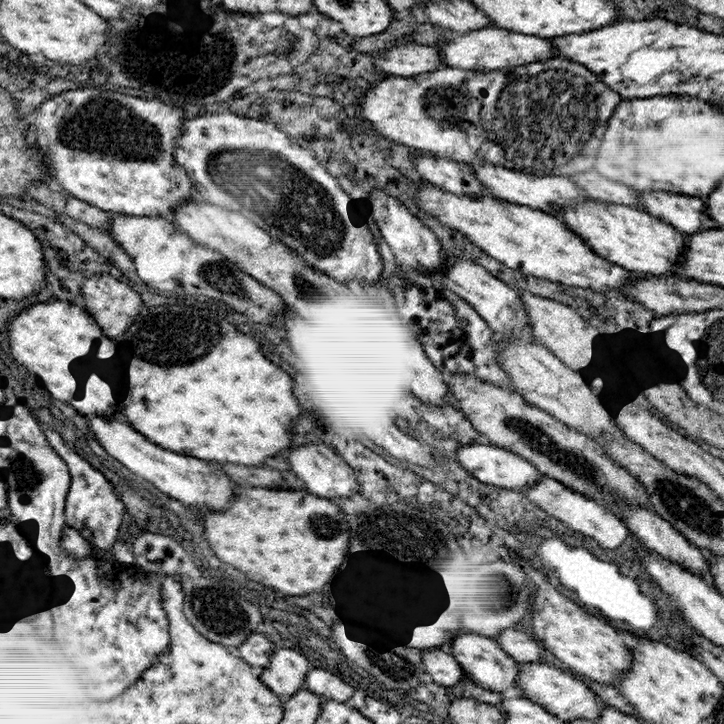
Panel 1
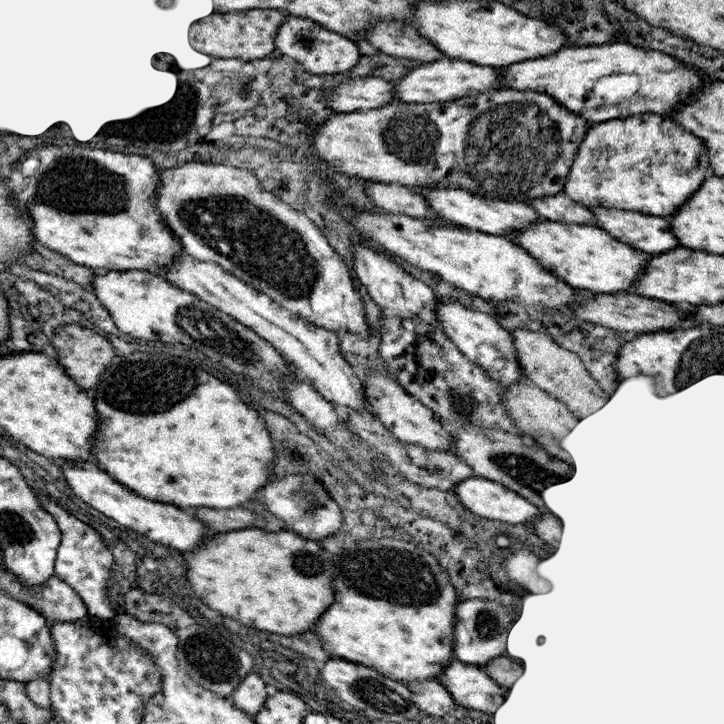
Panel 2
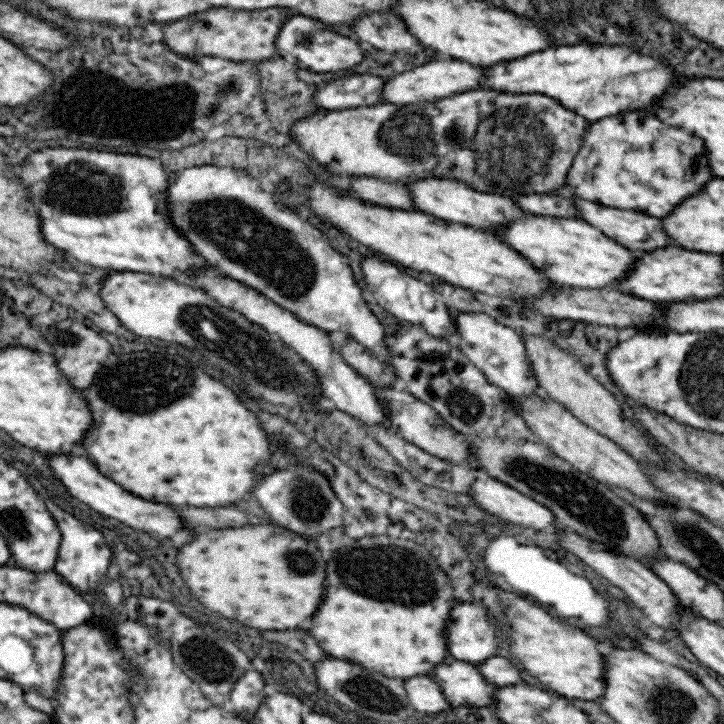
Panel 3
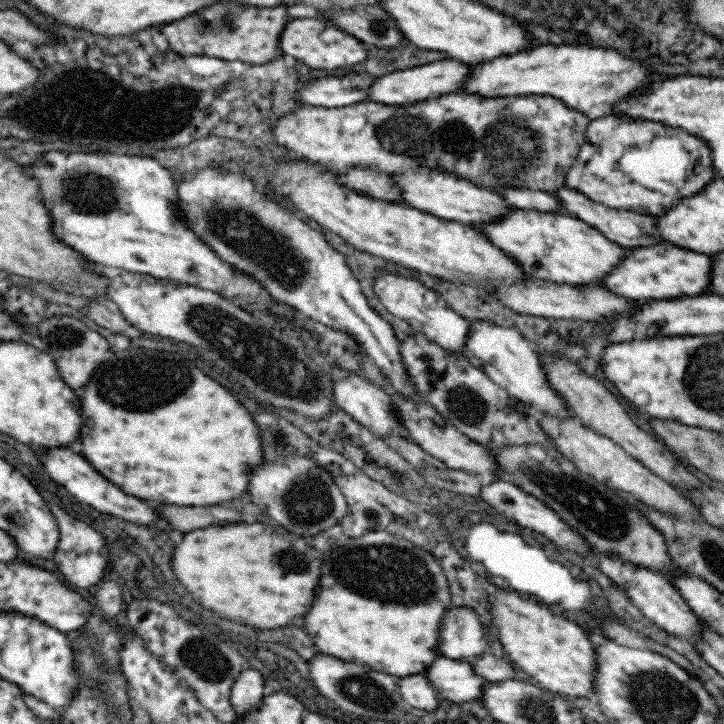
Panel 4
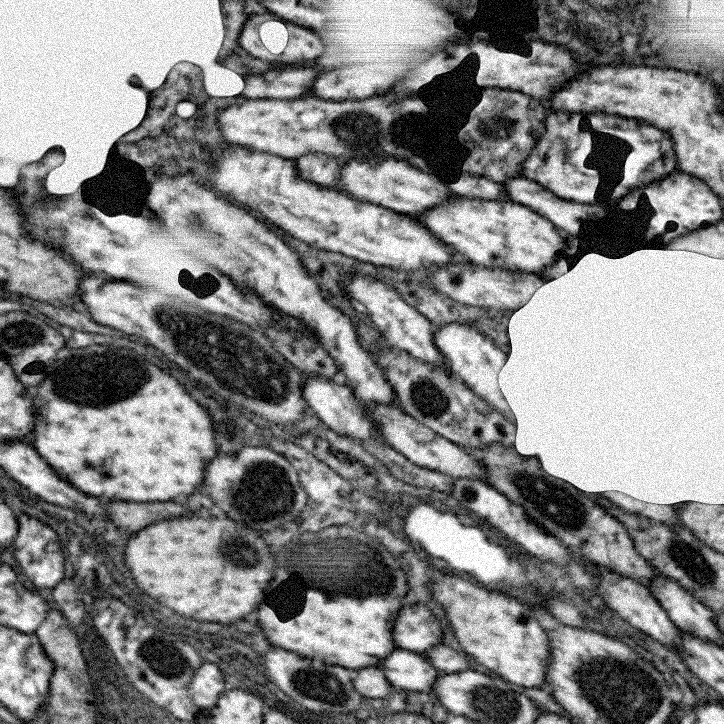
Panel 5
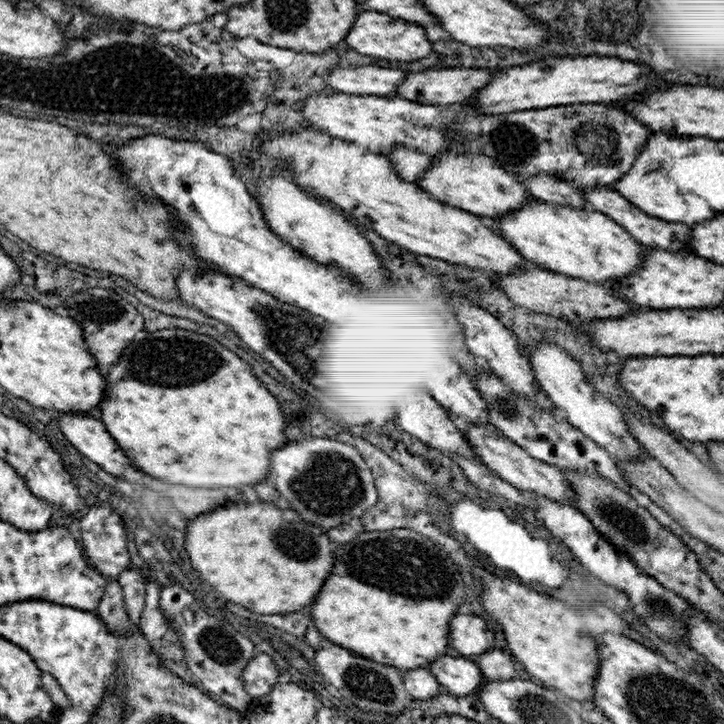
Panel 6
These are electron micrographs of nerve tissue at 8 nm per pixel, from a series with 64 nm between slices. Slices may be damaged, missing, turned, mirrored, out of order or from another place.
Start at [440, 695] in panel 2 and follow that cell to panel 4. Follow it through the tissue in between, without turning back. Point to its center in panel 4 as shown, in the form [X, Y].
[416, 691]

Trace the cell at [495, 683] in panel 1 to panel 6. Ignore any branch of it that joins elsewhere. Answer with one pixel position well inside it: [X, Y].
[457, 676]

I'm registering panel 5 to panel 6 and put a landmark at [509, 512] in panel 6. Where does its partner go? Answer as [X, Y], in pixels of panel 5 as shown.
[440, 503]

